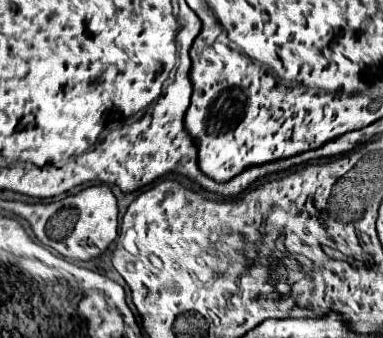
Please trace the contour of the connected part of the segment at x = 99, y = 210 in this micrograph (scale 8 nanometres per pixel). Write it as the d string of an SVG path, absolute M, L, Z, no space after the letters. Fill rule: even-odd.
M91 185L75 195L67 195L65 199L51 203L1 201L1 209L13 211L15 215L27 219L37 239L43 245L59 251L69 261L89 261L99 257L109 247L109 243L115 241L119 227L117 199L107 185ZM47 221L49 221L49 233L47 233Z

